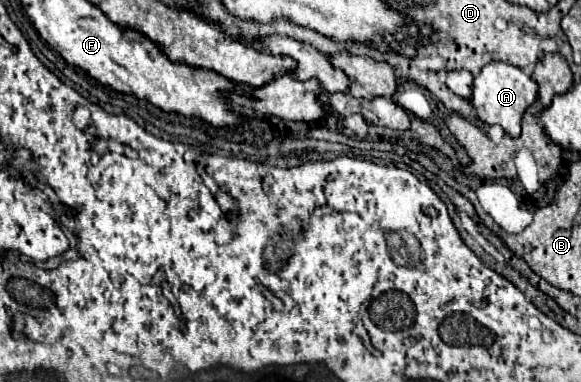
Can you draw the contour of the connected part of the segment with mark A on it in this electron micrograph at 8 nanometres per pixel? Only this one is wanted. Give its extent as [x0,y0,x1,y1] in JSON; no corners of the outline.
[471,62,537,138]

